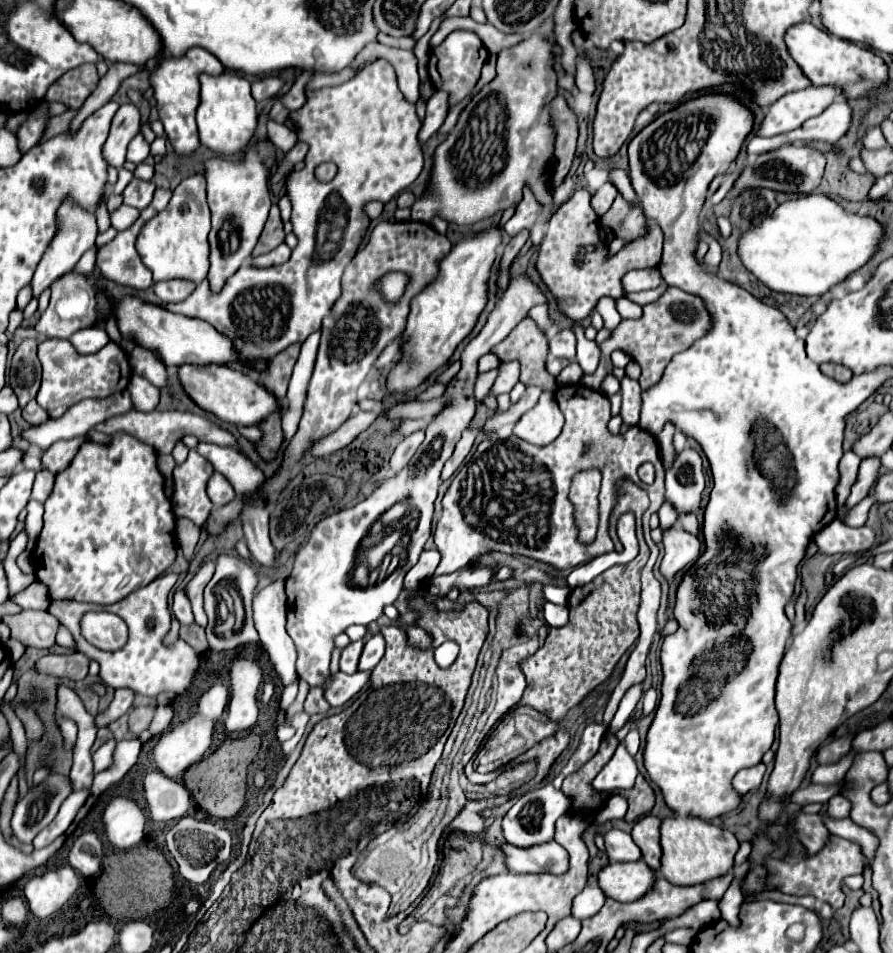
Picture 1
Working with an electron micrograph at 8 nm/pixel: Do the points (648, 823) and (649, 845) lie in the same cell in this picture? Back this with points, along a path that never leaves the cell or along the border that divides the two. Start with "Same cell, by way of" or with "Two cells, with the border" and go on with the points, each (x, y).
Same cell, by way of (646, 834)

